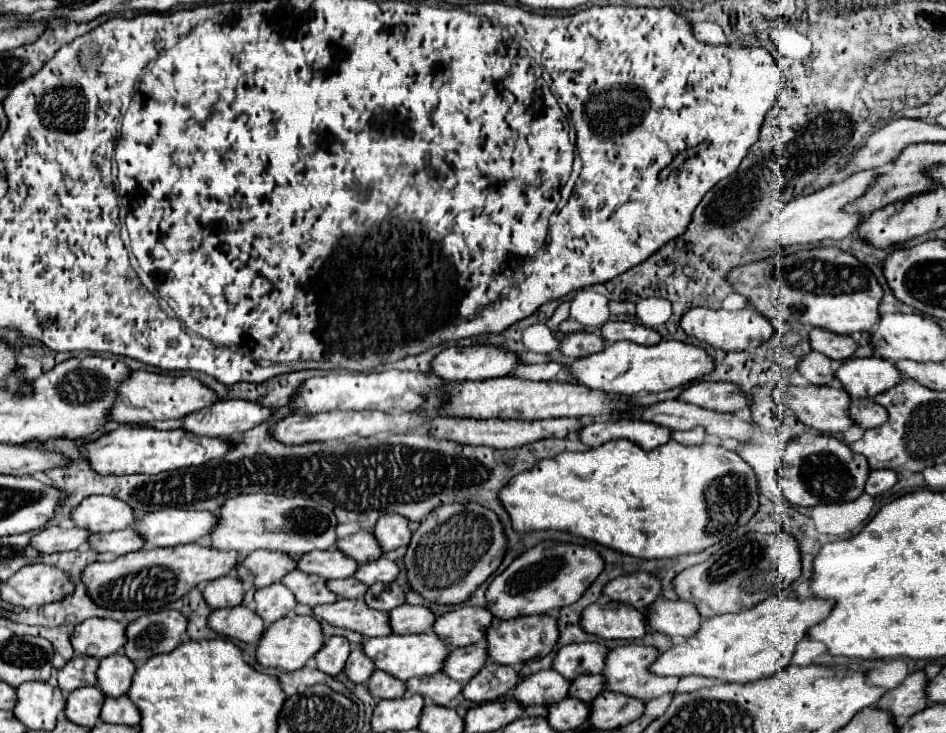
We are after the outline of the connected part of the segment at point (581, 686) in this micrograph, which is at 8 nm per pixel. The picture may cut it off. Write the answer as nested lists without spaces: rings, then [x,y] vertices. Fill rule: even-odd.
[[[578,676],[570,682],[570,690],[568,696],[570,698],[578,698],[582,702],[590,702],[594,700],[594,696],[598,696],[602,692],[602,676]]]

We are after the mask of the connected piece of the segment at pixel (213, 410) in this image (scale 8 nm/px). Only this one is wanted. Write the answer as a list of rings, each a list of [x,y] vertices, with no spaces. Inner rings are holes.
[[[220,400],[208,408],[196,410],[182,418],[182,428],[196,436],[232,438],[246,432],[272,416],[272,408],[264,408],[248,400]]]

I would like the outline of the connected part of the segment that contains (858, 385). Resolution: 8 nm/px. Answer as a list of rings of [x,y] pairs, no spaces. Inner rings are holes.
[[[878,356],[868,358],[848,358],[834,376],[842,382],[850,398],[874,398],[886,388],[894,386],[902,374],[888,360],[878,360]]]

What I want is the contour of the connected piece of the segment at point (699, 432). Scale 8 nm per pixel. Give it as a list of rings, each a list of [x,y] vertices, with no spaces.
[[[692,428],[692,430],[684,430],[684,432],[672,432],[672,440],[684,444],[684,446],[696,446],[704,442],[706,432],[702,428]]]

